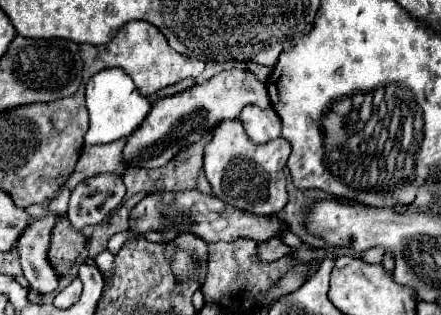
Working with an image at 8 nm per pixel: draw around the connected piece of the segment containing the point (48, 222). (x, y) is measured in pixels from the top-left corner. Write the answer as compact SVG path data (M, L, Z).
M47 214L45 218L39 218L39 220L31 220L27 224L27 230L23 230L17 242L23 276L29 282L29 290L41 296L57 288L57 274L53 272L47 260L49 236L53 226L55 226L53 214Z

